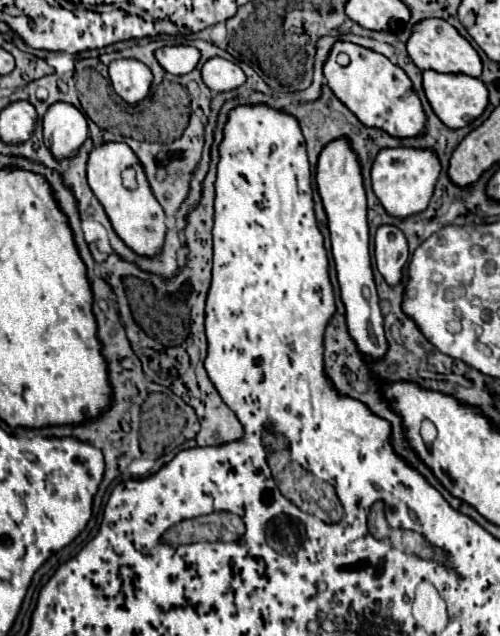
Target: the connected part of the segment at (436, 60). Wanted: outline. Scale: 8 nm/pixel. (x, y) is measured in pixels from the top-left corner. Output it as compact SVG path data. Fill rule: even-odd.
M444 19L420 21L420 25L414 27L412 37L408 39L408 55L414 61L414 65L422 71L432 69L438 73L462 73L470 77L482 75L482 61L476 49Z

